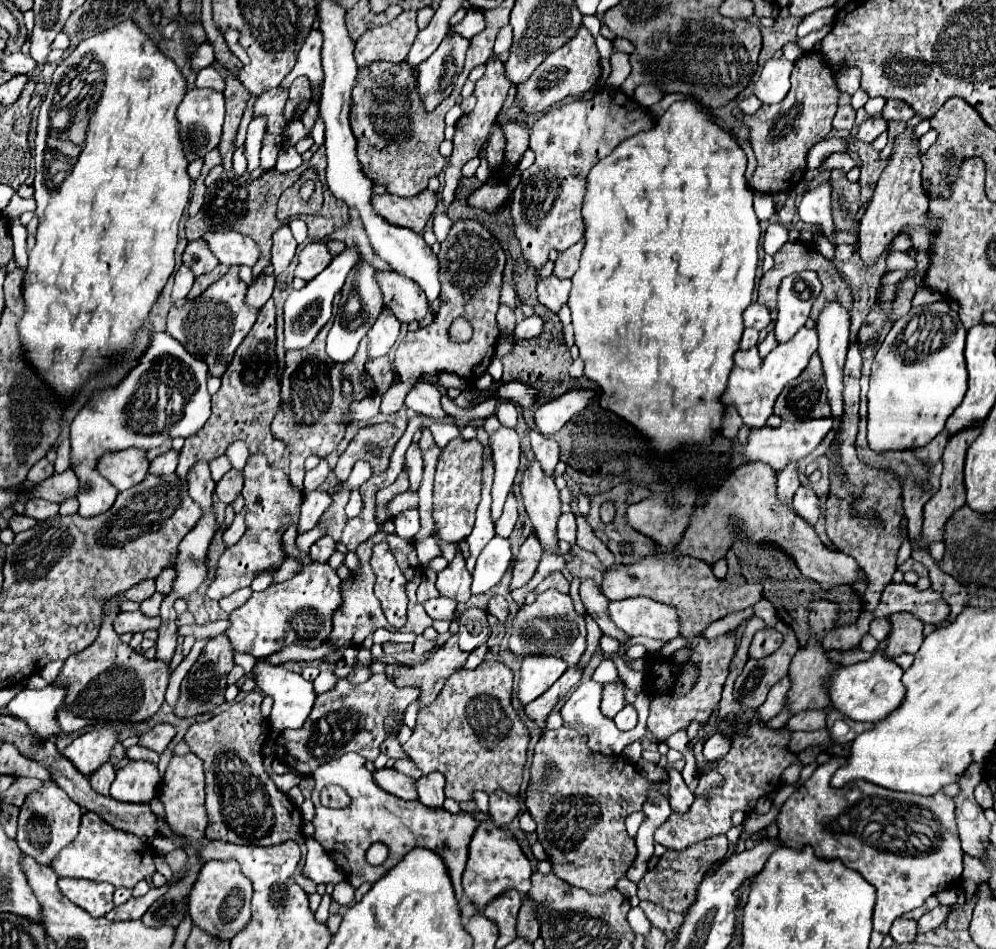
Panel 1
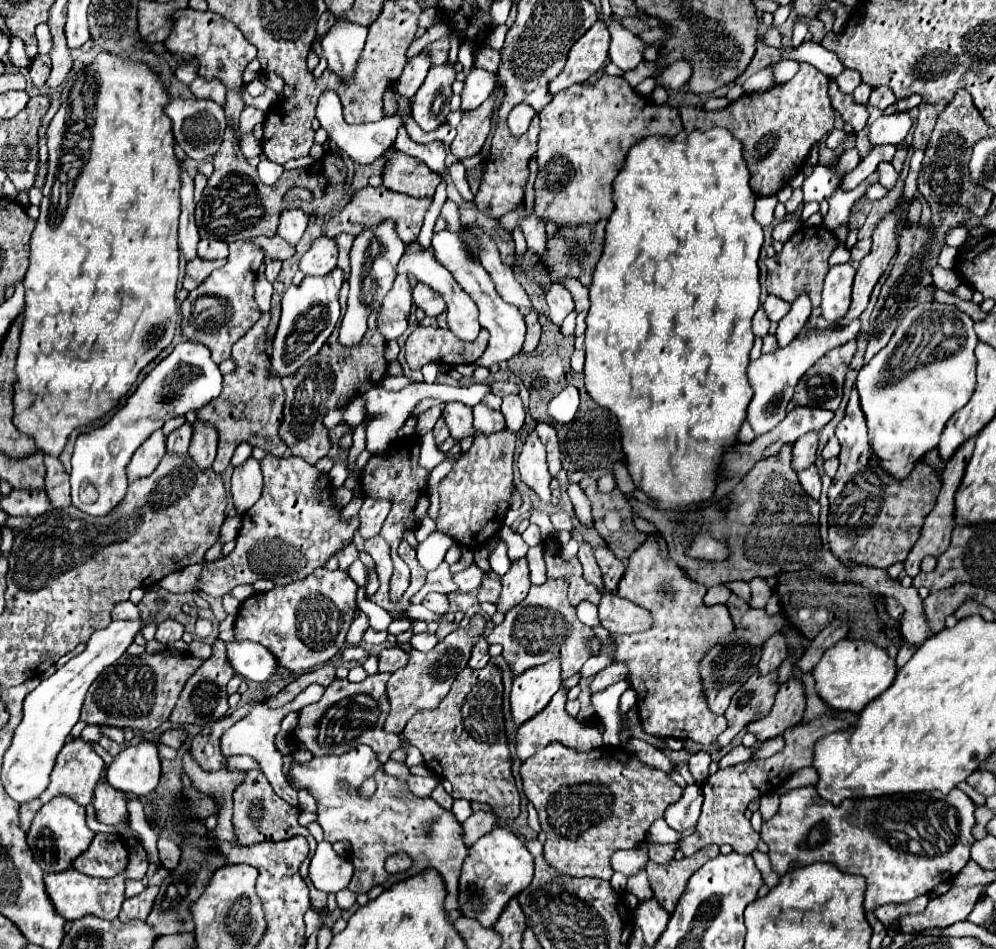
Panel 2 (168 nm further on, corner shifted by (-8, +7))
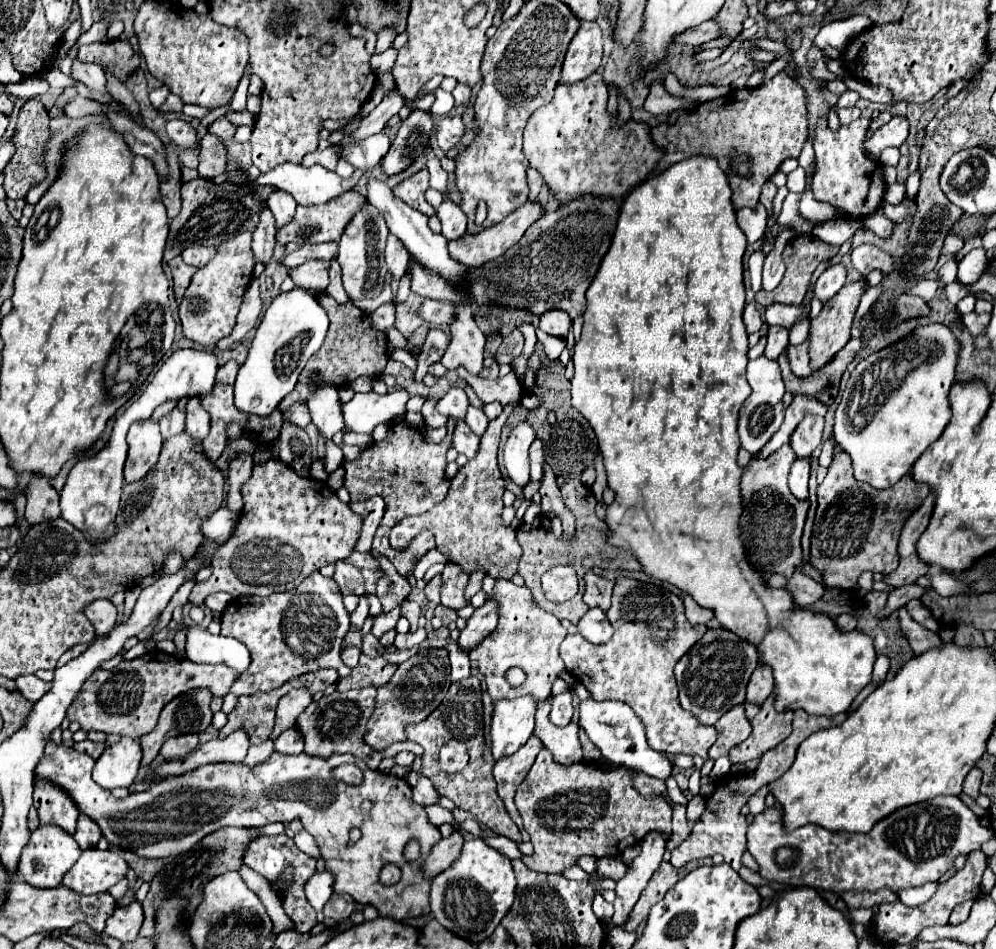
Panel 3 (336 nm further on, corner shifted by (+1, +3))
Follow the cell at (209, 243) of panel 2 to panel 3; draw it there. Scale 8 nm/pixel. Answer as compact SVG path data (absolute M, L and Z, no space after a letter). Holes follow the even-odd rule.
M197 245L197 247L189 247L181 253L183 261L187 265L193 265L193 267L203 267L207 261L211 261L215 255L215 247L205 247L205 245Z

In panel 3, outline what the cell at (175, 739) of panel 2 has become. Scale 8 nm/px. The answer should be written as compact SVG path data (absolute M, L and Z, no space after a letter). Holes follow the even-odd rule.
M181 735L181 737L173 737L169 739L163 749L161 755L171 761L171 759L181 759L187 757L191 751L195 751L199 745L199 735Z

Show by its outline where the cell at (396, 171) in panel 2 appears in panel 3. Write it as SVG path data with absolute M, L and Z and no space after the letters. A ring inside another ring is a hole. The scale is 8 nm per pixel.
M425 169L425 173L417 173L417 175L409 177L407 181L403 181L401 185L397 185L393 189L393 193L401 201L405 201L409 207L425 213L427 217L433 217L433 215L437 215L437 211L425 201L425 191L427 189L429 189L429 173Z

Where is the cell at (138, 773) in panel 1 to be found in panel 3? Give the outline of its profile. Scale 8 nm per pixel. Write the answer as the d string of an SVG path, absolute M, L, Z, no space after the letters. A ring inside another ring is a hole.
M121 737L119 743L109 745L93 767L93 781L103 789L129 787L135 783L141 763L141 745L131 737Z

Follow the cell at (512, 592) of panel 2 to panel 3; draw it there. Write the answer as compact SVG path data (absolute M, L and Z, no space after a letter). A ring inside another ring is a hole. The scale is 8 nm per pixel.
M487 601L483 607L479 607L473 617L467 621L467 627L461 631L457 643L467 653L473 651L493 629L497 627L497 605Z

